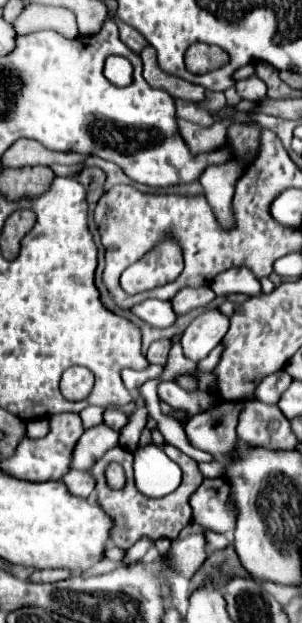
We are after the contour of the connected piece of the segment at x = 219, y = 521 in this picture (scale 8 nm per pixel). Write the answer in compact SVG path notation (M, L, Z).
M225 478L203 480L191 496L193 520L203 528L225 532L235 526L235 508L229 502L229 482Z

